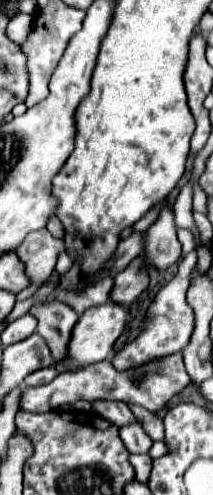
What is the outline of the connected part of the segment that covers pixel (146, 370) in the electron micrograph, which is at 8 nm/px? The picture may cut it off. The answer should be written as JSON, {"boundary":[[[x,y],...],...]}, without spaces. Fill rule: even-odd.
{"boundary":[[[175,352],[171,356],[163,356],[159,360],[149,360],[141,366],[133,366],[129,370],[115,370],[107,360],[89,364],[83,370],[77,372],[61,372],[57,378],[49,384],[25,388],[21,394],[21,410],[27,412],[51,412],[63,404],[73,404],[77,400],[123,400],[123,402],[135,402],[147,408],[149,412],[161,410],[175,394],[183,392],[191,384],[185,366],[183,366],[183,354]]]}

